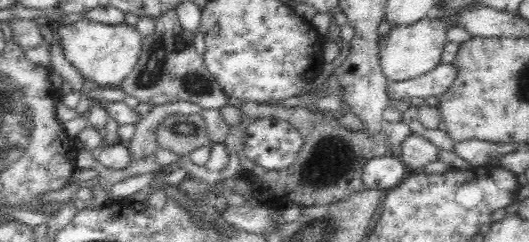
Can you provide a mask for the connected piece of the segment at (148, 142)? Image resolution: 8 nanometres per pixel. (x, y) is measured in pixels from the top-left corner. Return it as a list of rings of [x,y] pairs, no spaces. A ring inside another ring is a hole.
[[[186,101],[165,102],[163,105],[151,107],[149,113],[135,124],[133,138],[124,143],[129,149],[130,164],[156,154],[159,149],[156,128],[168,114],[196,114],[200,109],[200,105]]]

